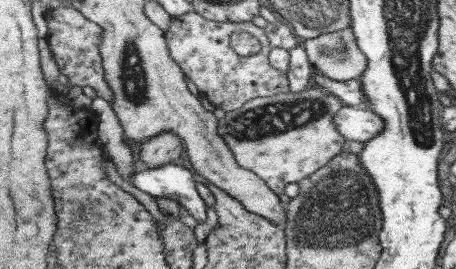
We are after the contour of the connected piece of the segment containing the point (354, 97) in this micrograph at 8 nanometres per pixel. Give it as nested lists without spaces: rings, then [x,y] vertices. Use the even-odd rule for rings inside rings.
[[[314,70],[313,84],[339,97],[347,106],[362,107],[368,103],[360,78],[339,81],[328,78],[321,70]]]

